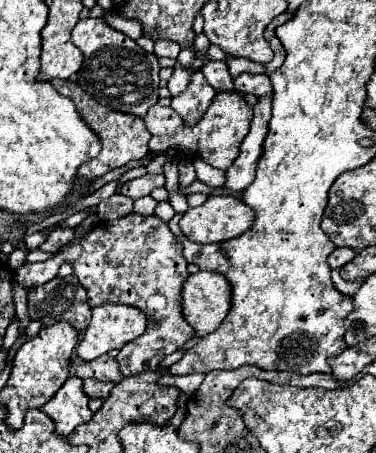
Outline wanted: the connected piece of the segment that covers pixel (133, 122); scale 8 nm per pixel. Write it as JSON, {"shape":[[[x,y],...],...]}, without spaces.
{"shape":[[[50,80],[50,84],[52,84],[54,88],[58,88],[58,90],[60,90],[60,88],[62,88],[62,90],[66,88],[66,90],[70,92],[70,98],[72,98],[72,102],[74,102],[74,106],[76,106],[76,112],[82,116],[82,120],[88,124],[88,128],[94,130],[94,134],[96,134],[96,136],[100,138],[100,142],[102,142],[100,154],[98,154],[94,160],[82,164],[82,168],[78,168],[78,180],[94,180],[94,178],[104,176],[106,172],[110,172],[110,170],[114,170],[114,168],[126,166],[128,162],[138,160],[138,158],[142,158],[142,156],[148,154],[150,132],[146,130],[142,118],[130,116],[130,114],[122,114],[122,112],[114,112],[114,110],[106,108],[106,106],[100,106],[96,100],[86,98],[80,86],[74,86],[74,84],[66,82],[66,80]]]}

